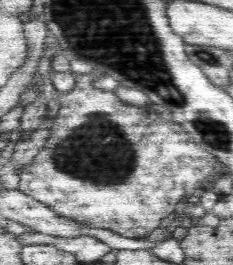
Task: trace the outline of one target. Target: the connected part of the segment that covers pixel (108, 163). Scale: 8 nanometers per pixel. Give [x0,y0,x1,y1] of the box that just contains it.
[18,73,216,237]

